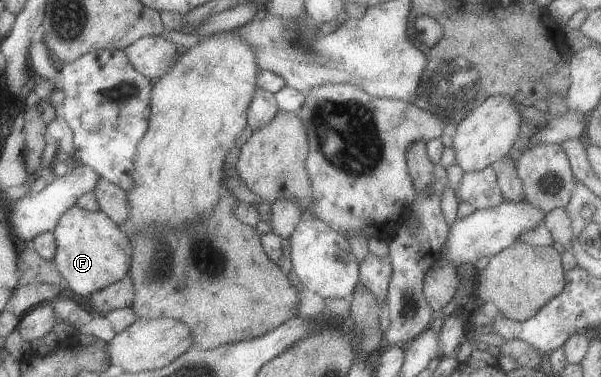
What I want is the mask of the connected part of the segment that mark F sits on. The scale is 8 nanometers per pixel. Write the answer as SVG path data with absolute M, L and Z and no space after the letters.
M77 204L62 216L54 234L57 238L56 264L66 285L76 294L89 297L131 273L135 253L131 240L106 212L84 210Z

